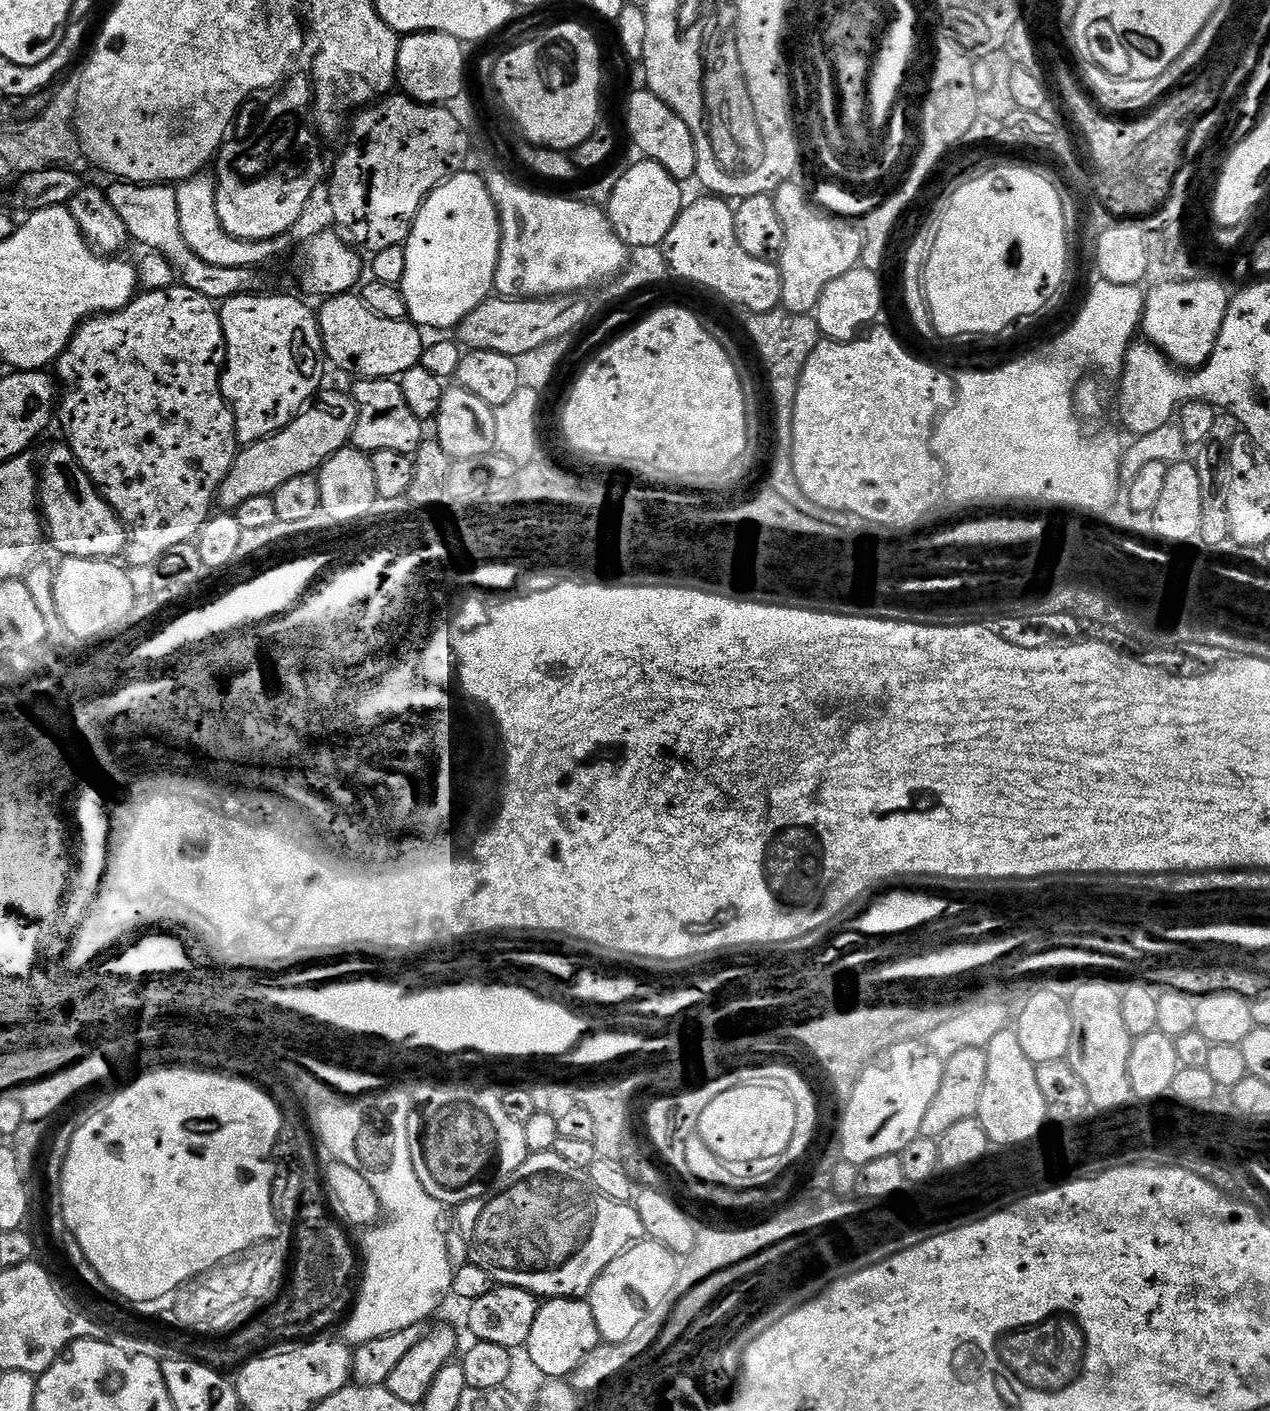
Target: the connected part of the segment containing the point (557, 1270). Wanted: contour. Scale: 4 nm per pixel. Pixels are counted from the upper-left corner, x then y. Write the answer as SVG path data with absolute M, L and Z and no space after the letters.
M528 1176L525 1180L519 1180L512 1182L517 1184L509 1183L500 1190L505 1192L497 1191L483 1205L485 1208L472 1228L472 1245L468 1248L467 1259L473 1264L480 1264L497 1285L521 1288L537 1298L584 1298L591 1292L602 1270L610 1266L614 1258L645 1239L642 1218L638 1218L635 1206L606 1198L583 1179Z

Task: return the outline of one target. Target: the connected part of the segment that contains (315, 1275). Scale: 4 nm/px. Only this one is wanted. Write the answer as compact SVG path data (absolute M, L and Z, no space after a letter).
M308 1202L301 1207L300 1218L294 1225L294 1255L280 1295L259 1314L241 1323L231 1334L223 1338L205 1339L208 1341L198 1353L201 1364L217 1370L239 1370L249 1360L254 1360L277 1346L304 1342L327 1333L324 1331L349 1311L354 1300L352 1275L355 1272L357 1275L358 1272L358 1252L357 1249L356 1252L352 1249L352 1244L344 1233L347 1231L333 1219L329 1209L323 1203L320 1204Z

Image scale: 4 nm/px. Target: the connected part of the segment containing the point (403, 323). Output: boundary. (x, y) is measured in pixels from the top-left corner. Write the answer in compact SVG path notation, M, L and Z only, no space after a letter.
M359 295L331 296L318 308L324 354L329 365L353 372L366 380L399 378L406 370L417 367L425 350L421 329L408 320L391 320L374 314Z

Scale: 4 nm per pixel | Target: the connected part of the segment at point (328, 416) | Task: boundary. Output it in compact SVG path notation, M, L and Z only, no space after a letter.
M332 388L321 391L318 396L321 408L309 406L299 412L280 432L253 444L241 447L236 453L234 466L222 482L218 504L224 510L234 510L258 494L267 496L278 490L282 482L299 476L311 476L338 450L349 447L352 431L358 418L356 400L347 391Z

